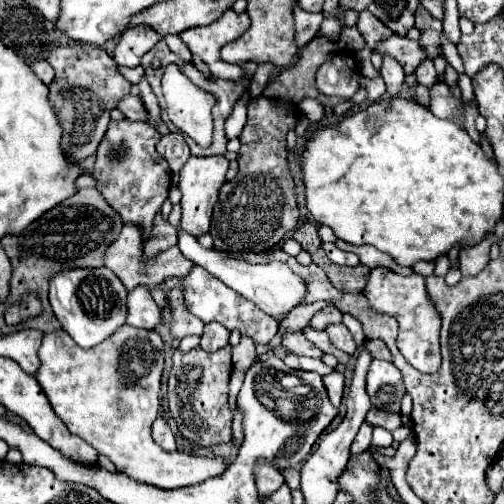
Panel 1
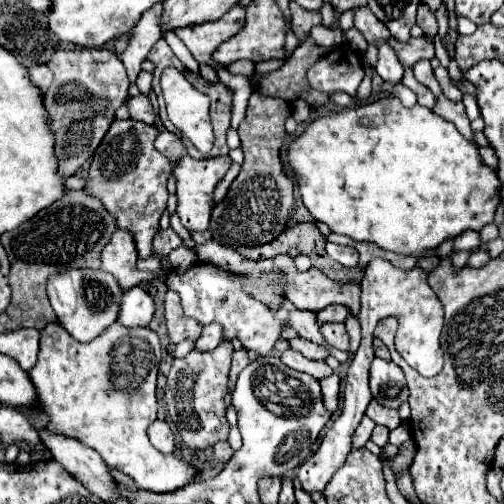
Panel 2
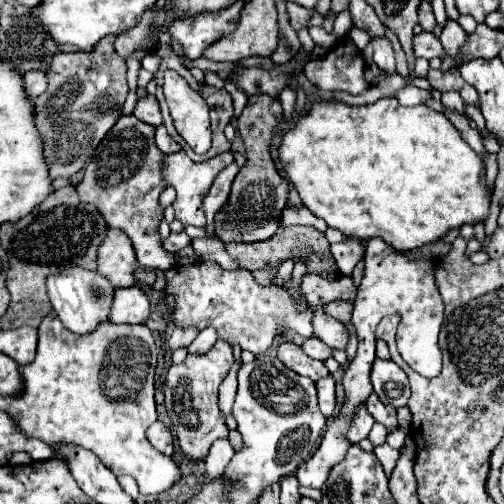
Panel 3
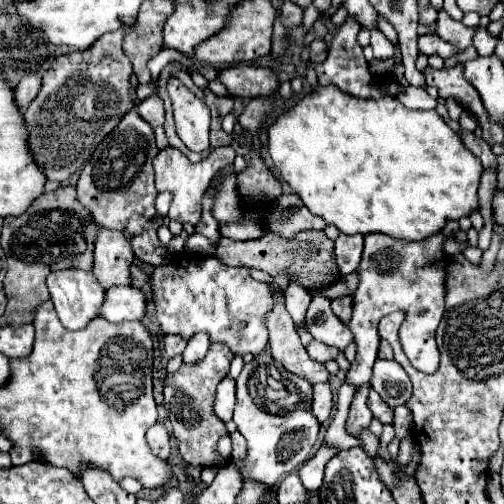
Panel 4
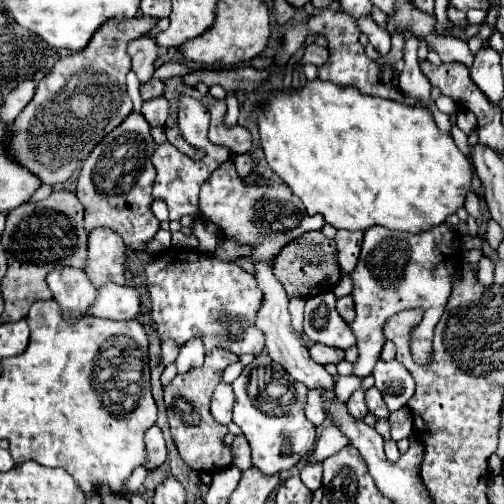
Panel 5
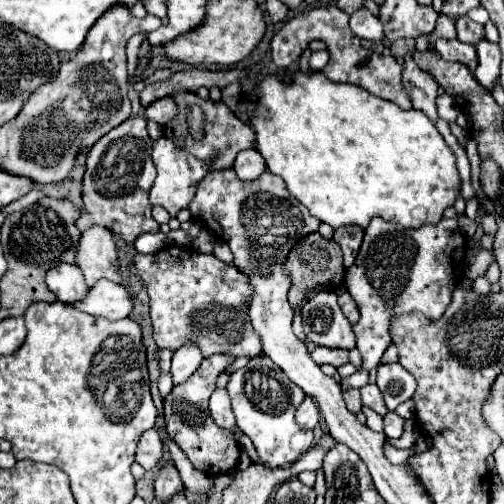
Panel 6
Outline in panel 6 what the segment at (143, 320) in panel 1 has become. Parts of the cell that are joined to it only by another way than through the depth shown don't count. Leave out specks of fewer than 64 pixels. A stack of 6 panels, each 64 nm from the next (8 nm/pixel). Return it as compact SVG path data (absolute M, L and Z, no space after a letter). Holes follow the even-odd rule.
M98 280L94 286L90 286L84 300L72 306L92 316L102 316L106 320L120 320L130 314L132 298L124 290L124 286L114 284L110 280Z

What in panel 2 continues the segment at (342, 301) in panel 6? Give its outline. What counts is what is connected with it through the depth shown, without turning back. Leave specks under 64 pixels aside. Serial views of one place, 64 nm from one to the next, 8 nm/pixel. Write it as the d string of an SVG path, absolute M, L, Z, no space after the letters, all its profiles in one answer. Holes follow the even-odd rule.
M330 304L318 312L318 324L322 322L344 322L352 312L342 304Z

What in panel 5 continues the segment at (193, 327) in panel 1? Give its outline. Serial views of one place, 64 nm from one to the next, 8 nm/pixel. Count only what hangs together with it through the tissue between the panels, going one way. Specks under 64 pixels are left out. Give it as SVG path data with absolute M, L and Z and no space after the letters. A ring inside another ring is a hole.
M164 342L162 344L162 362L164 362L164 366L168 366L168 364L172 364L174 360L176 360L176 352L180 350L180 346L176 346L176 342Z

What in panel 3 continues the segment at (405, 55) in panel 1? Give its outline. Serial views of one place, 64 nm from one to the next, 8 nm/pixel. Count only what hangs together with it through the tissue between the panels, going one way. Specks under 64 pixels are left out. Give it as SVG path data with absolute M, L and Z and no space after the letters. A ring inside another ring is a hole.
M422 32L422 34L414 36L414 52L416 52L416 56L422 56L426 60L446 54L438 36L434 36L432 32Z

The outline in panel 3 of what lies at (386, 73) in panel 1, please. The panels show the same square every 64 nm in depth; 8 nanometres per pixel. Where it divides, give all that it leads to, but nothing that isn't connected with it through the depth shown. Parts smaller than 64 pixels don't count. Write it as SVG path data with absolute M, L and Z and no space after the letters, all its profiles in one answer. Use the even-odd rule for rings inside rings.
M380 36L380 38L372 38L372 46L374 46L374 62L388 74L394 74L394 52L392 52L392 44L388 38Z

